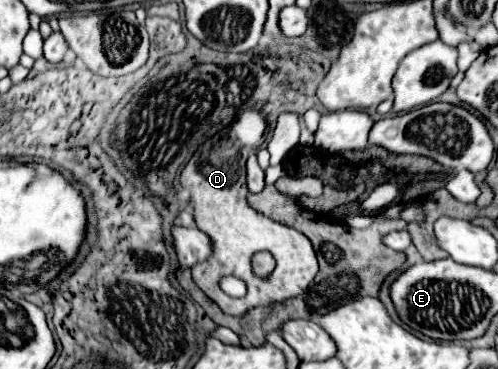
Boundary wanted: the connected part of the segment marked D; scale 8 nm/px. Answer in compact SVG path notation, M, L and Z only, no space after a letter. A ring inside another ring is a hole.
M243 111L221 137L215 139L213 135L207 139L185 163L179 175L179 185L189 191L197 229L201 229L213 243L213 253L203 263L191 267L191 277L197 287L229 315L243 315L251 307L297 297L309 287L319 271L313 245L303 233L271 221L269 217L251 209L247 203L245 161L251 151L261 147L265 141L265 131L267 119L263 111ZM257 251L269 251L277 261L275 271L267 279L253 275L251 255ZM223 275L241 277L247 283L247 295L241 299L225 295L219 287L219 279Z

